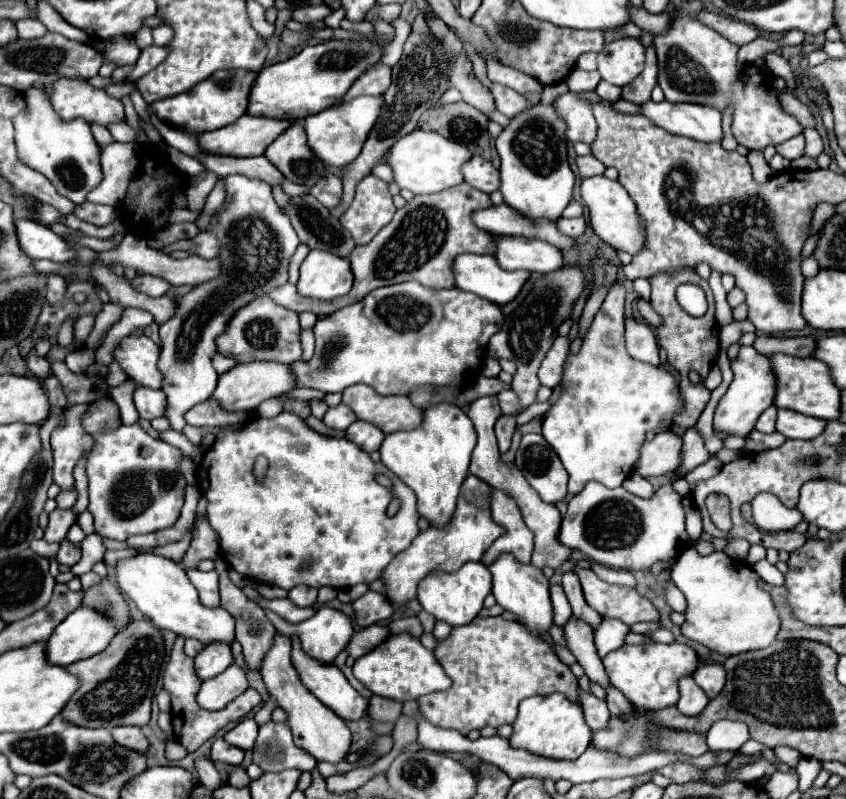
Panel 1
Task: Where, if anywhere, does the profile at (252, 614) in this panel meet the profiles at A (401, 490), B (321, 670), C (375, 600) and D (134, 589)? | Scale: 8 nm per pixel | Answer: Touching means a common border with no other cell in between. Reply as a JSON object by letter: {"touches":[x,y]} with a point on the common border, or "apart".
{"A":{"touches":[225,561]},"B":"apart","C":"apart","D":{"touches":[233,617]}}

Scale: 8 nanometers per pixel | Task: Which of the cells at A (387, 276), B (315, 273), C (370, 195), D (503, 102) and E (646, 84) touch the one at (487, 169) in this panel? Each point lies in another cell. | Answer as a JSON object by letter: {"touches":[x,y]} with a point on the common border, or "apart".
{"A":{"touches":[475,188]},"B":"apart","C":"apart","D":"apart","E":"apart"}

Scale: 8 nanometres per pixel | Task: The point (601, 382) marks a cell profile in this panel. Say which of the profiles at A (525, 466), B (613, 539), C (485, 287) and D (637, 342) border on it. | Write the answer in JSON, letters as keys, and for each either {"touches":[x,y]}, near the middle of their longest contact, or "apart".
{"A":{"touches":[559,459]},"B":{"touches":[599,483]},"C":"apart","D":{"touches":[629,353]}}

